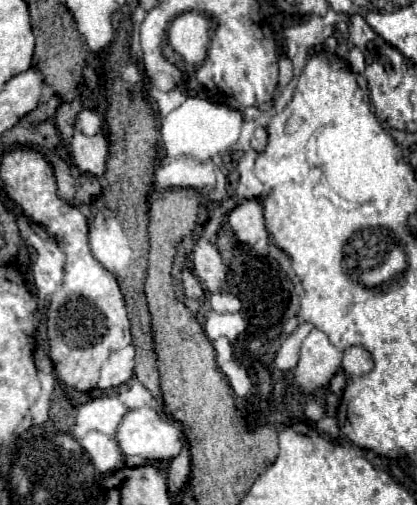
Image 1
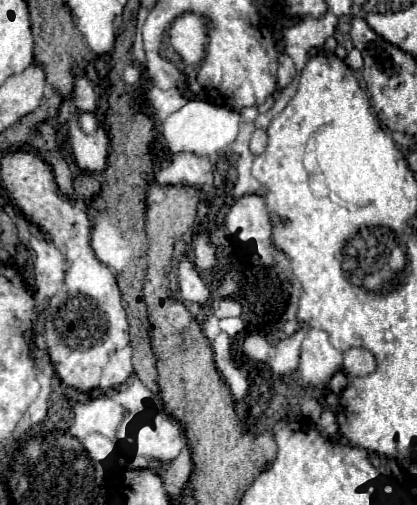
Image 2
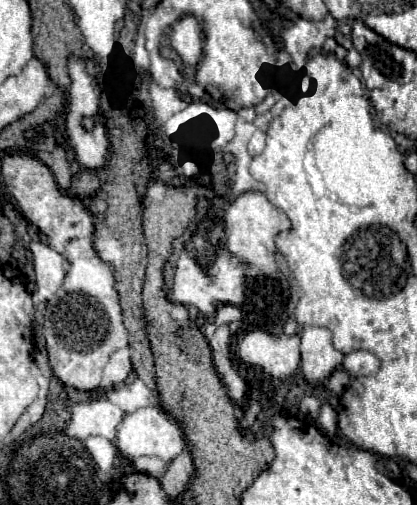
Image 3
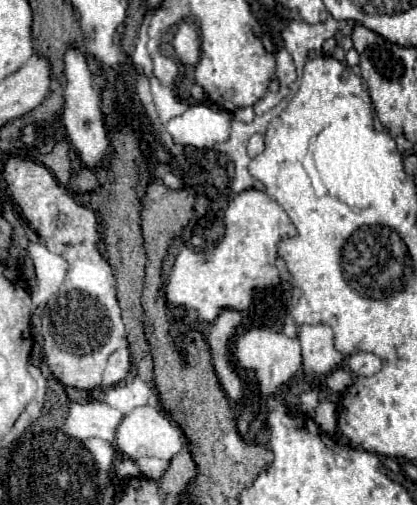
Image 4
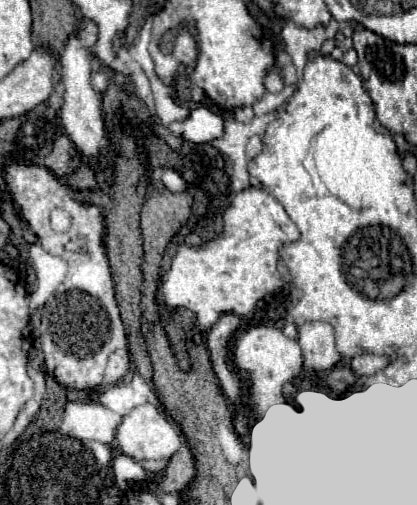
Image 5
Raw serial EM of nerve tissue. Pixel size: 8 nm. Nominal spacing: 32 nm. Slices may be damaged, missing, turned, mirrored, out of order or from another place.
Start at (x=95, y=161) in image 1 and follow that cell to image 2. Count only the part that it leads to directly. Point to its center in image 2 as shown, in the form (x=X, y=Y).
(x=89, y=151)

